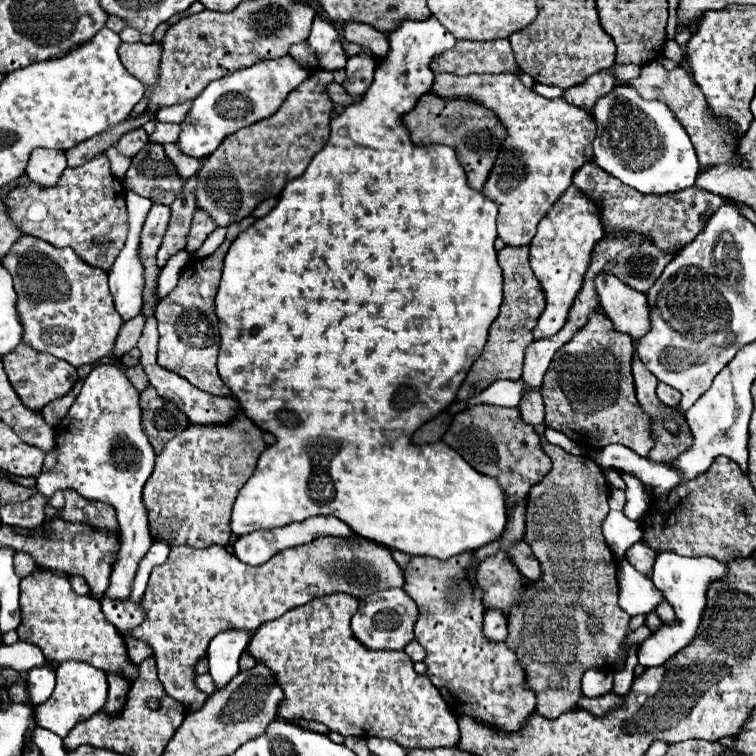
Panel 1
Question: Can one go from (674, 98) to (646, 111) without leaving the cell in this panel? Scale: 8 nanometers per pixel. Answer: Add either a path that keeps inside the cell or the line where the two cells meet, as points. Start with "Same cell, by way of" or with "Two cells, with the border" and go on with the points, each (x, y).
Two cells, with the border (630, 82), (645, 100), (661, 101), (669, 107), (672, 115), (681, 123), (685, 132), (689, 135), (695, 147), (701, 169)

